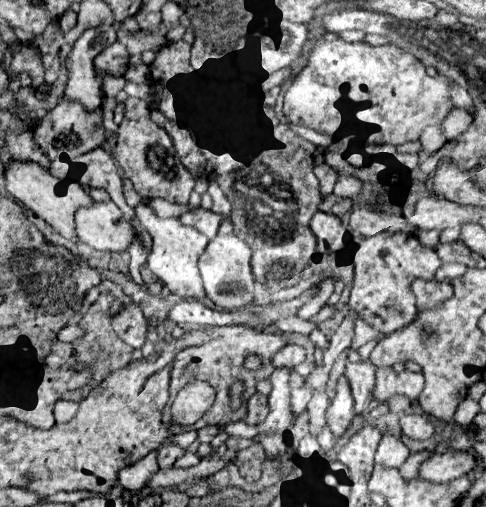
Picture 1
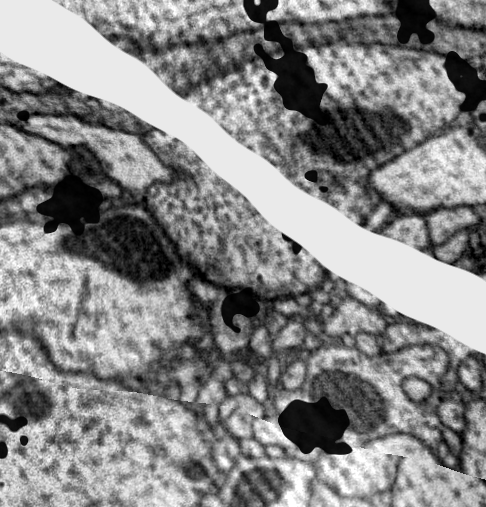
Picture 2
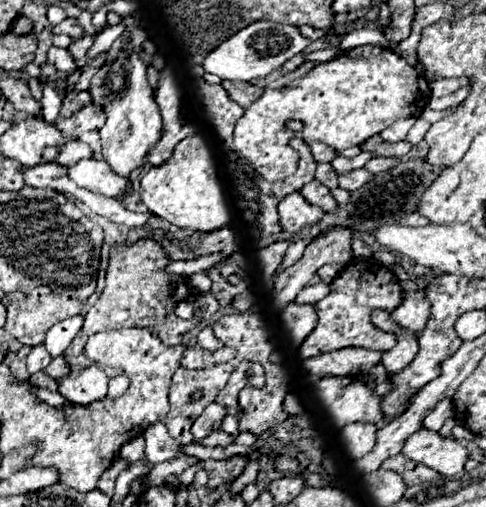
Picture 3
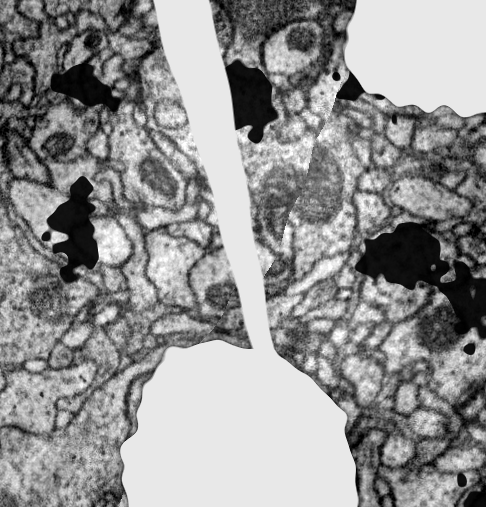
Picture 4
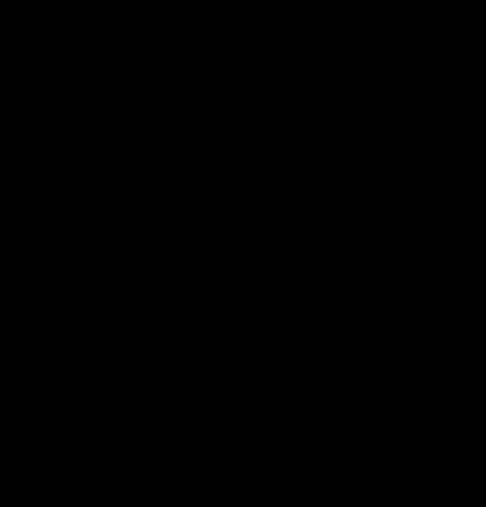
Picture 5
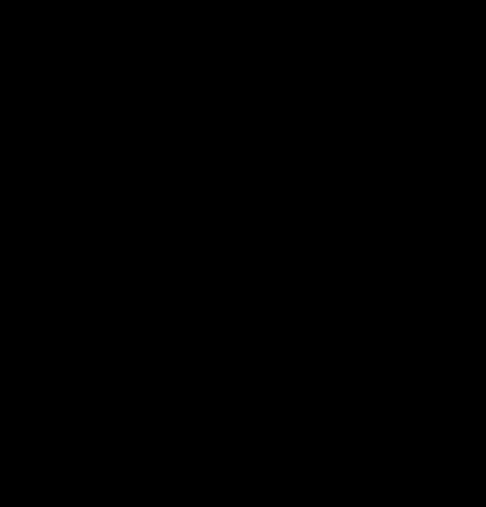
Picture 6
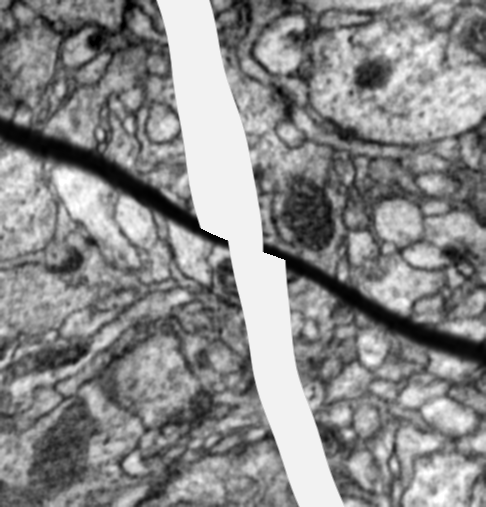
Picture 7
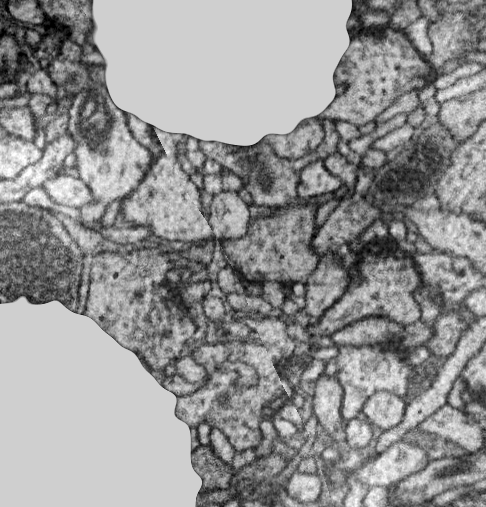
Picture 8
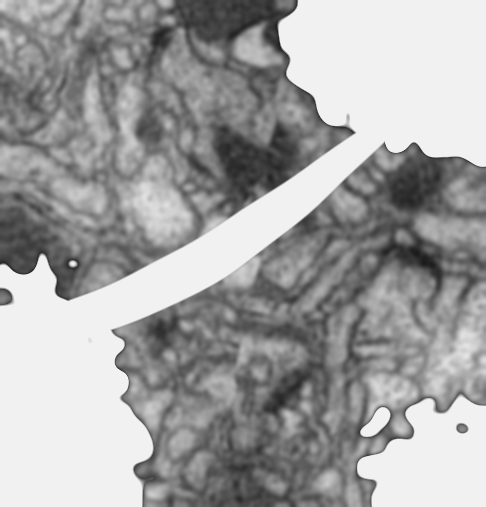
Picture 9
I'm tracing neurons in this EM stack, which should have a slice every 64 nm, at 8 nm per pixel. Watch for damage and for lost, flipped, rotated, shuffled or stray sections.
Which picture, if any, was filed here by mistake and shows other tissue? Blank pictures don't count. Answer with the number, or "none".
2

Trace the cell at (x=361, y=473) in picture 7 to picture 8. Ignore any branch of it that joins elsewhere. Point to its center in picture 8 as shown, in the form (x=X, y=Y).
(x=307, y=488)

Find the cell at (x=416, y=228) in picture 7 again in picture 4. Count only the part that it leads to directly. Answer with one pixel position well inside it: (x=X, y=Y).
(x=434, y=202)

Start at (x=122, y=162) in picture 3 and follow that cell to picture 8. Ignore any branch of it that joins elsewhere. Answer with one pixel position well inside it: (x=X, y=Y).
(x=112, y=164)

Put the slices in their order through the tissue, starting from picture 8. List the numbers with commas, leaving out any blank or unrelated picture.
8, 3, 9, 1, 4, 7

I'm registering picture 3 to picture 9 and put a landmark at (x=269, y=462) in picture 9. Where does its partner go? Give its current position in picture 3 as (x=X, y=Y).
(x=282, y=443)

